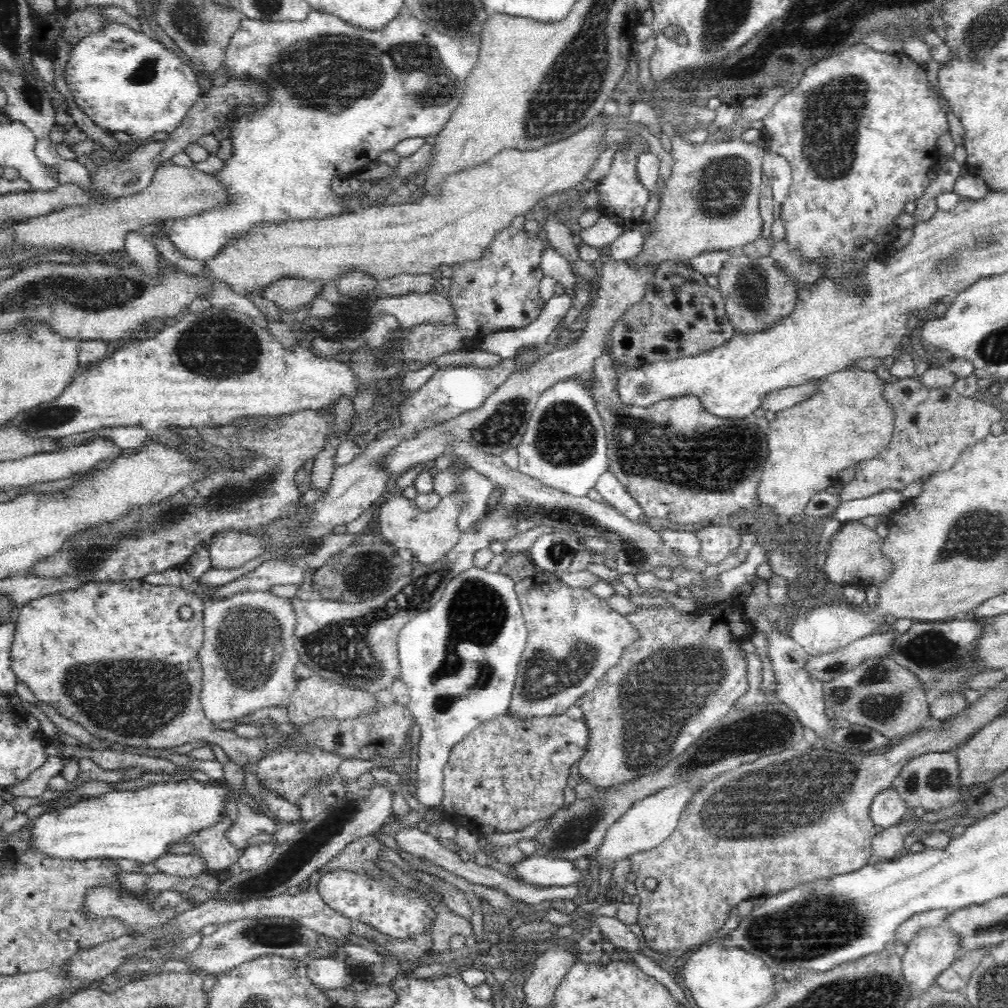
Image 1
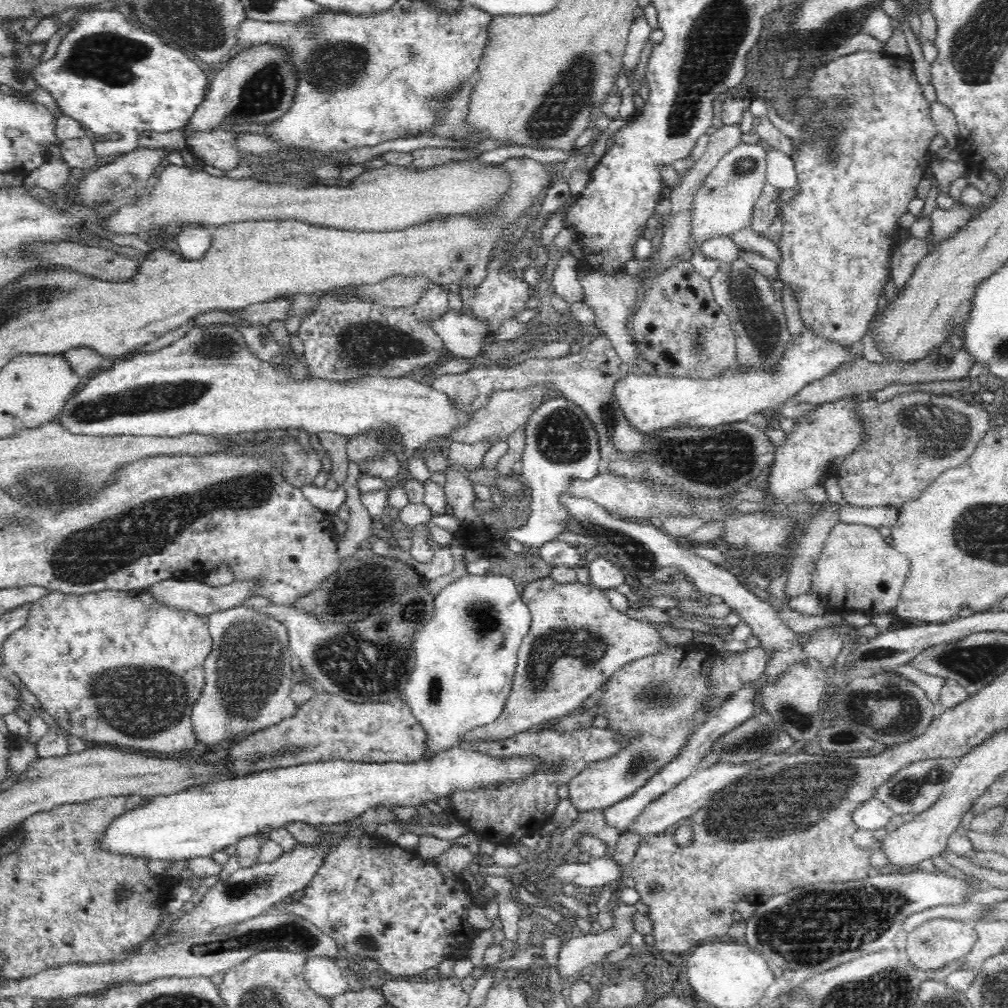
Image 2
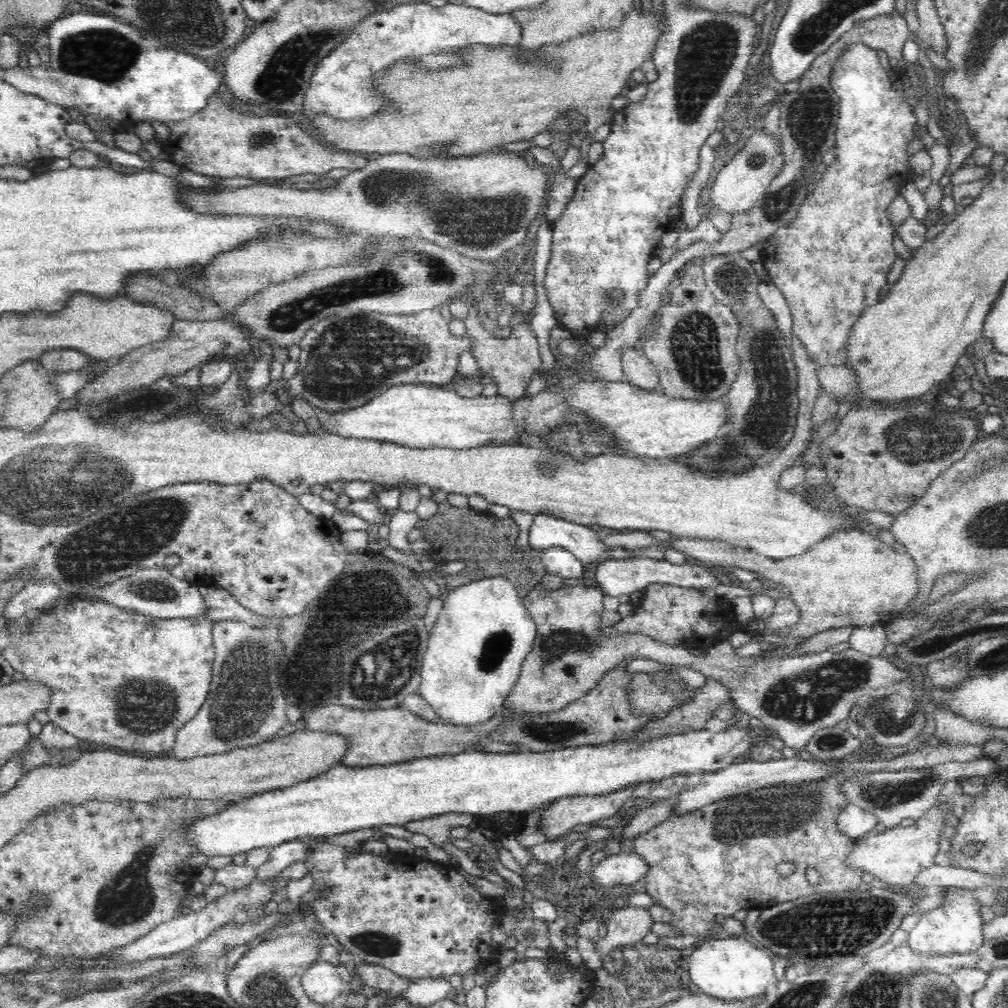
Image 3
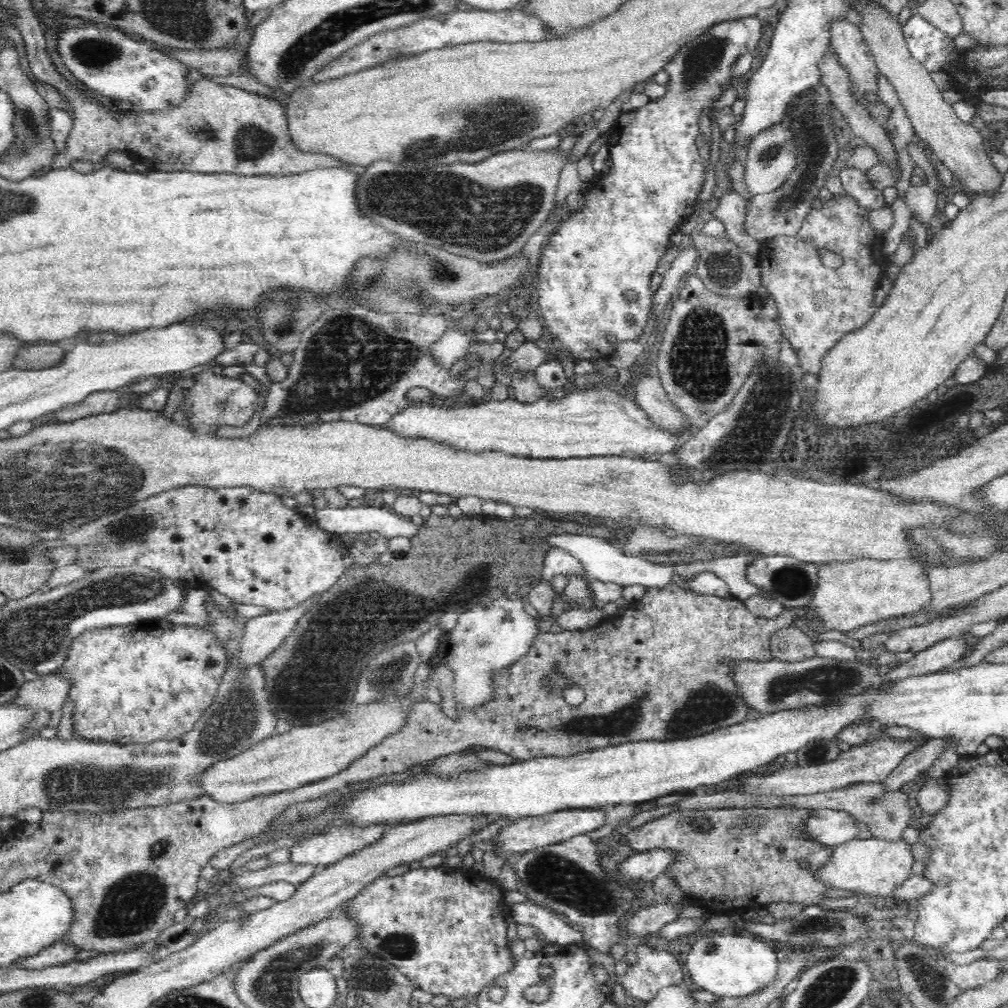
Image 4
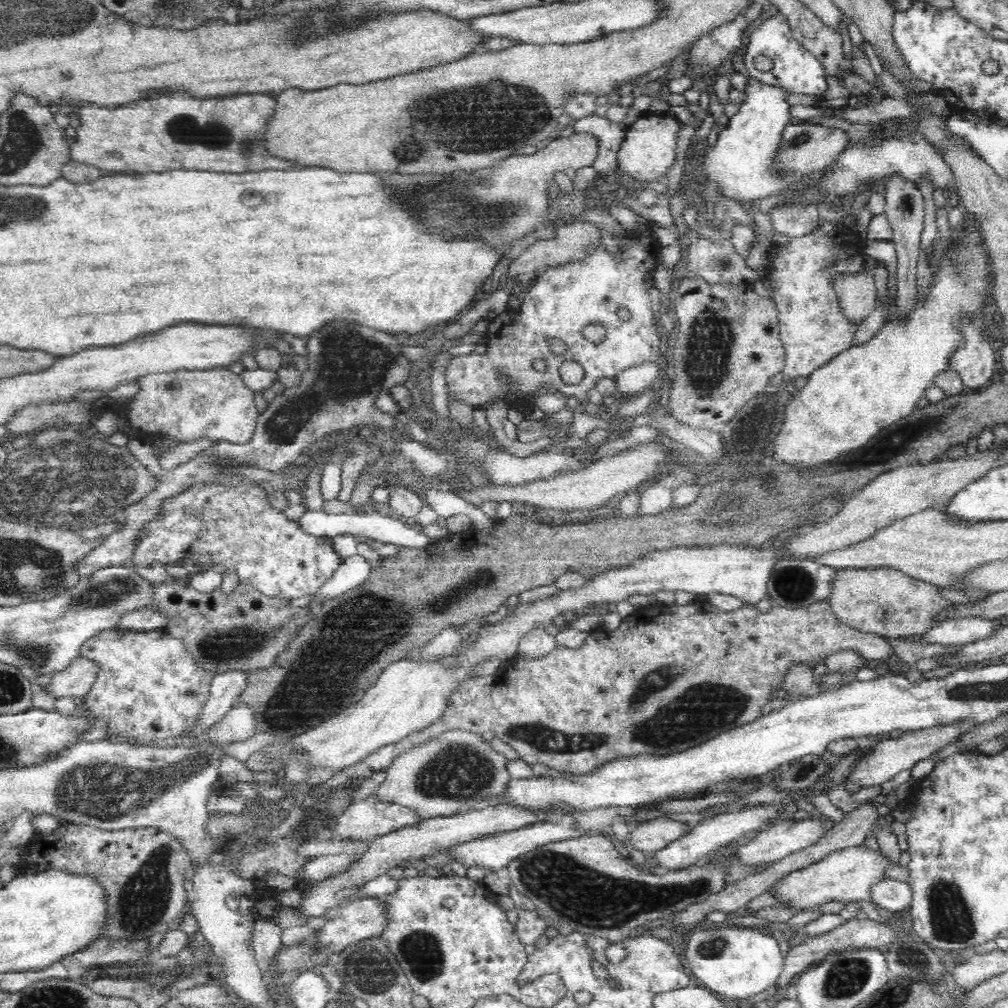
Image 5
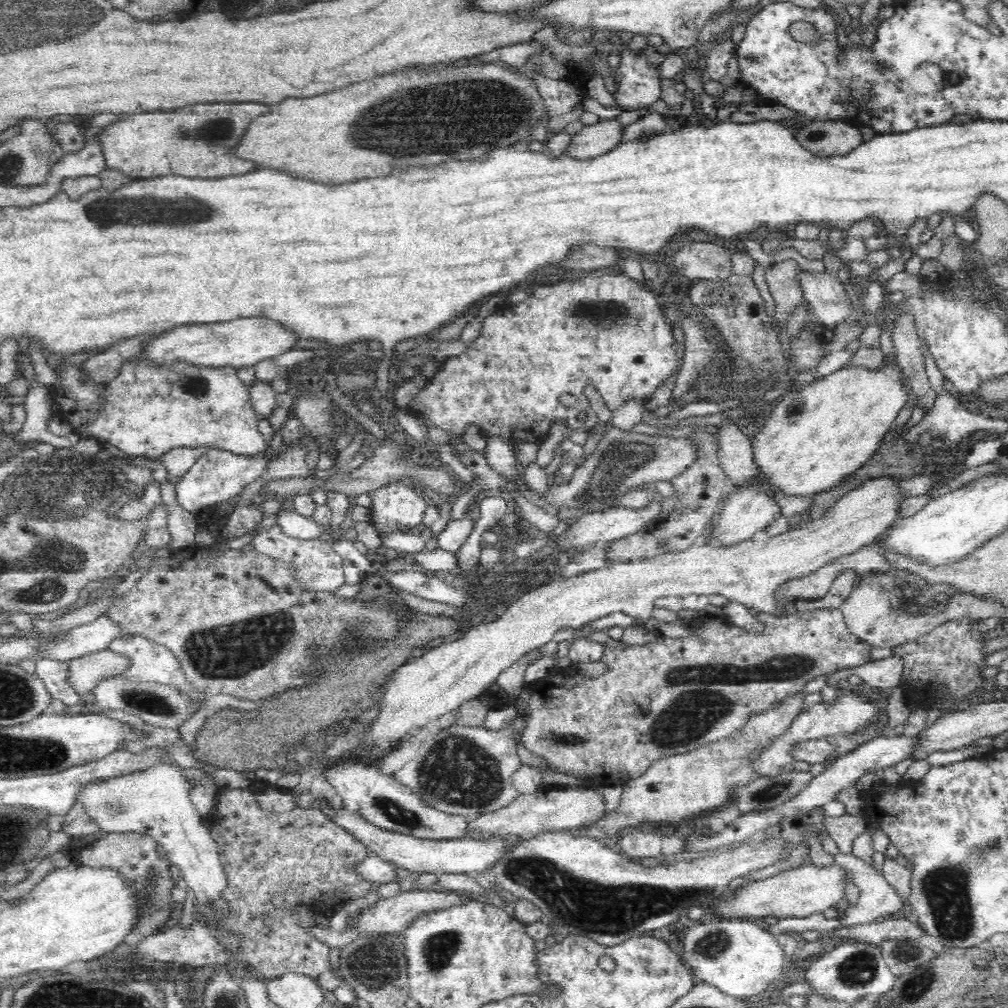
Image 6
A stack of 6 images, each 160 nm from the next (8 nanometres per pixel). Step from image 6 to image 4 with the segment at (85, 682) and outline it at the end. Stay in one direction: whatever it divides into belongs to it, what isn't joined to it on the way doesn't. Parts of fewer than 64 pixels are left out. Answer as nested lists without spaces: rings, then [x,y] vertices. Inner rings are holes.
[[[57,674],[38,675],[36,679],[26,681],[18,690],[17,697],[10,704],[29,707],[34,714],[38,710],[51,713],[63,708],[70,690],[70,683]]]

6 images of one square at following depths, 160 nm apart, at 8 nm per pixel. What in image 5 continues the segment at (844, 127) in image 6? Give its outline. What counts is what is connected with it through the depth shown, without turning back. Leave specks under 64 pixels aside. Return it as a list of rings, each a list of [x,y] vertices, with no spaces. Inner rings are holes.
[[[796,122],[788,124],[782,134],[782,148],[778,152],[776,167],[790,171],[822,170],[828,166],[848,144],[849,134],[840,129],[826,127],[824,125],[813,125],[812,123]]]

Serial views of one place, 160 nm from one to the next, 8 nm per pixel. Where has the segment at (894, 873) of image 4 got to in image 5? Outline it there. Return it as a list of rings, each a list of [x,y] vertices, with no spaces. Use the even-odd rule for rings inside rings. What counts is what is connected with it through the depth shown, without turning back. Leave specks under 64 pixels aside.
[[[864,845],[851,846],[831,852],[822,860],[780,878],[772,894],[780,900],[790,902],[792,904],[790,908],[812,908],[826,900],[842,900],[842,903],[845,904],[850,900],[854,900],[854,903],[872,902],[872,888],[877,884],[876,882],[887,878],[886,870],[894,865],[880,851],[864,847]]]

